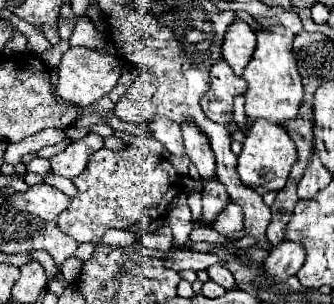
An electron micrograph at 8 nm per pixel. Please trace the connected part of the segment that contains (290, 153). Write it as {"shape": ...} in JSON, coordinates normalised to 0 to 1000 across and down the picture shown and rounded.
{"shape":[[[766,395],[754,408],[749,434],[737,441],[737,461],[725,474],[725,500],[713,507],[707,559],[713,559],[713,579],[725,586],[725,599],[737,612],[772,625],[772,638],[790,638],[802,625],[844,625],[880,533],[886,533],[880,467],[856,441],[856,428],[838,408]]]}

